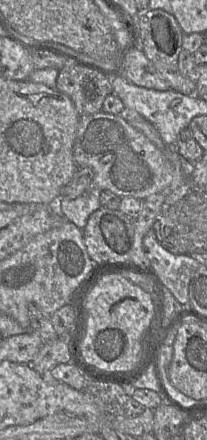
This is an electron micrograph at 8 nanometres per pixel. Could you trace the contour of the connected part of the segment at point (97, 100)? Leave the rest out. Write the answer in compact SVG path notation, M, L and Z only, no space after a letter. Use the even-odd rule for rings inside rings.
M77 62L59 70L56 89L72 100L79 116L92 115L102 111L104 99L112 94L108 76Z

